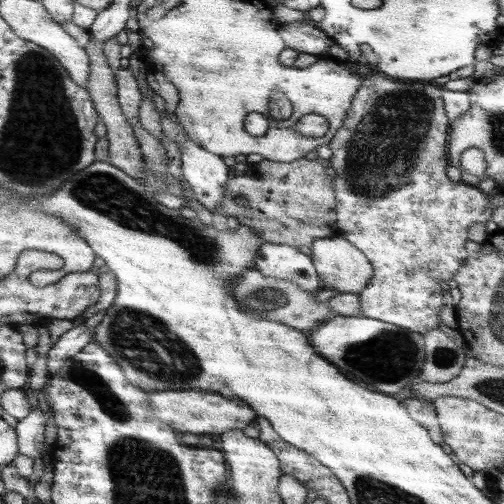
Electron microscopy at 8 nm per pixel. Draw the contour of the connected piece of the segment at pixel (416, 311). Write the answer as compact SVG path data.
M378 74L364 76L360 90L358 90L352 106L347 110L346 118L342 121L343 125L340 126L328 143L332 150L332 157L329 159L332 164L330 163L330 165L336 171L333 183L338 234L348 240L360 252L363 252L373 266L373 275L370 282L358 295L361 316L381 320L389 325L401 326L402 329L408 329L421 335L439 328L441 318L438 314L444 304L442 302L442 287L437 282L438 280L447 282L452 279L454 273L463 265L462 260L466 260L468 254L464 244L468 242L468 229L476 223L485 224L485 222L488 222L496 208L495 202L491 202L491 197L481 191L478 186L450 181L446 175L446 168L449 165L447 156L448 117L442 101L443 92L440 88L434 88L434 86L428 86L428 84L422 84L422 82L394 82L394 80L378 76Z

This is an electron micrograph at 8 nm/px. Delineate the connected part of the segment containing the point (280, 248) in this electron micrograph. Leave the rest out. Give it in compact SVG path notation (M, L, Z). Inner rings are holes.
M275 243L265 245L264 255L255 260L255 268L265 277L291 280L302 290L314 291L322 287L312 257L296 247Z

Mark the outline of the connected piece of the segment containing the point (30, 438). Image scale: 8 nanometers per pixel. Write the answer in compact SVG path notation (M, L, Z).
M38 405L31 407L30 414L18 421L15 433L18 436L18 451L22 456L27 456L33 461L42 458L42 449L45 444L46 419Z

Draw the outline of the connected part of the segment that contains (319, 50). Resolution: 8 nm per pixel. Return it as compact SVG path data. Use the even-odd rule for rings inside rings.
M308 21L283 24L279 34L284 41L285 48L296 52L323 57L323 53L334 44L317 25Z

